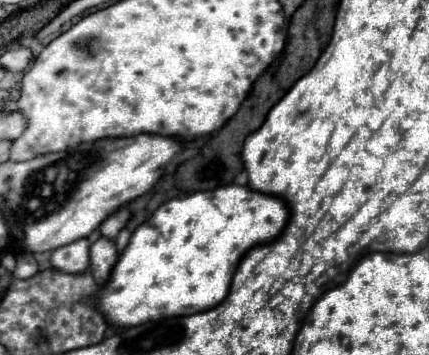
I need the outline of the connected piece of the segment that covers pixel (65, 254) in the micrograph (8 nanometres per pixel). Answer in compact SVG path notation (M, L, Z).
M79 239L53 251L51 265L61 273L79 275L89 269L89 241Z

